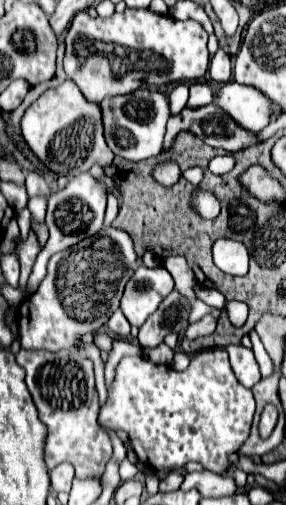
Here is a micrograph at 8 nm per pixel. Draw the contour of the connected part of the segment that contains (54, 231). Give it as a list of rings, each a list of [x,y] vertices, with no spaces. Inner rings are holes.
[[[83,172],[83,174],[75,176],[73,180],[69,180],[69,184],[63,190],[51,194],[47,198],[45,224],[49,228],[49,240],[47,240],[45,248],[39,252],[37,262],[33,266],[33,272],[29,276],[29,282],[27,282],[27,290],[29,292],[35,292],[39,288],[39,284],[45,278],[45,272],[47,272],[47,262],[49,262],[49,258],[55,252],[71,248],[73,244],[79,244],[81,240],[85,240],[89,236],[95,236],[103,228],[105,202],[107,202],[107,188],[105,188],[105,184],[101,184],[99,180],[89,176],[89,172]]]

